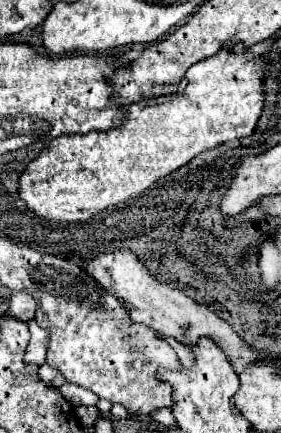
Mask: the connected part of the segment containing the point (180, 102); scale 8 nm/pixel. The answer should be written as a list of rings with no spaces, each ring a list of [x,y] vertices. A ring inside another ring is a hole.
[[[234,49],[234,53],[218,53],[218,57],[210,57],[198,65],[192,65],[186,73],[188,85],[182,93],[130,105],[120,127],[108,131],[90,131],[88,135],[62,135],[52,139],[48,147],[44,147],[38,157],[22,171],[18,197],[36,217],[68,223],[86,221],[110,205],[142,195],[152,183],[186,165],[194,155],[220,143],[252,135],[264,105],[264,59],[254,57],[246,61],[246,51],[248,49]]]

